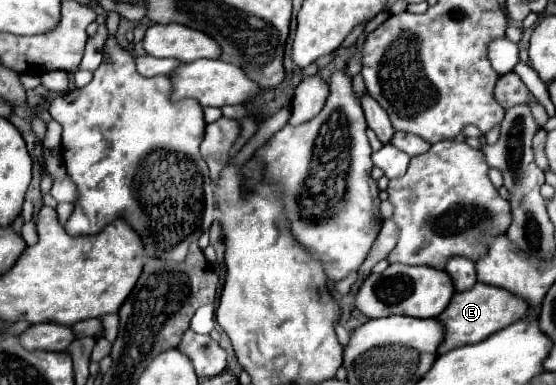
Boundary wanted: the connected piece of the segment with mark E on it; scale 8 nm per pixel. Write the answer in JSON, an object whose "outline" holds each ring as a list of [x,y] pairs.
{"outline":[[[477,282],[471,290],[465,292],[457,292],[451,300],[451,304],[439,314],[439,322],[445,326],[447,336],[443,346],[439,348],[439,354],[445,354],[453,348],[459,346],[467,346],[467,344],[477,344],[481,340],[485,340],[487,336],[507,328],[509,324],[521,320],[529,310],[529,304],[525,298],[519,298],[517,294],[509,292],[509,290],[501,290],[497,286],[489,286],[489,284],[481,284]]]}

